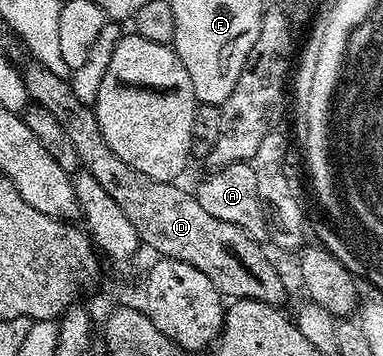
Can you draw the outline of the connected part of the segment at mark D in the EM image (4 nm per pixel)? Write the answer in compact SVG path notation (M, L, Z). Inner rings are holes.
M28 61L27 67L21 70L21 86L31 97L30 101L53 112L57 124L65 128L65 136L73 143L82 169L93 172L93 176L117 205L125 211L126 218L137 228L137 236L144 247L156 250L156 255L173 260L181 260L185 264L193 264L197 272L205 272L209 280L213 280L213 288L217 288L224 299L238 300L248 298L264 302L270 306L282 307L287 298L287 286L279 275L279 270L267 259L260 243L251 238L237 224L229 224L226 220L217 220L217 216L205 212L190 189L182 190L175 182L158 182L145 172L137 172L109 144L105 144L105 136L101 136L101 124L97 124L97 116L92 107L81 104L73 92L67 78L49 72L39 62Z

